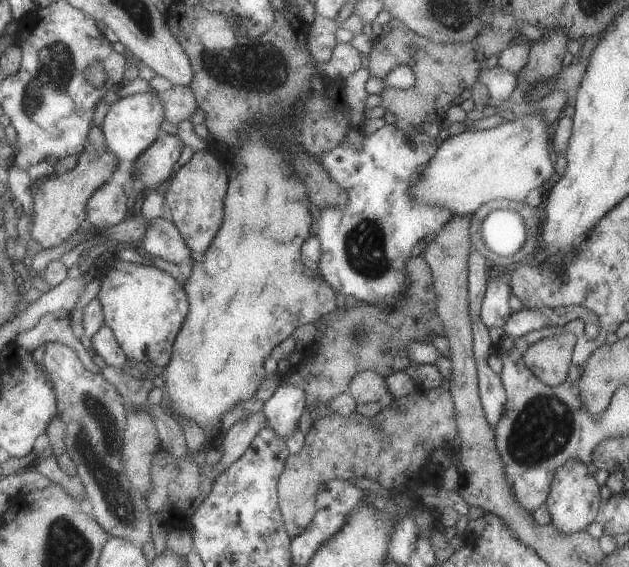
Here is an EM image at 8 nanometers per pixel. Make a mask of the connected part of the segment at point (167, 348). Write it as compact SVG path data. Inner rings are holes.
M118 259L103 273L99 299L106 313L106 324L117 334L127 355L135 362L153 363L166 368L174 358L175 344L190 317L192 303L185 284L164 268Z

